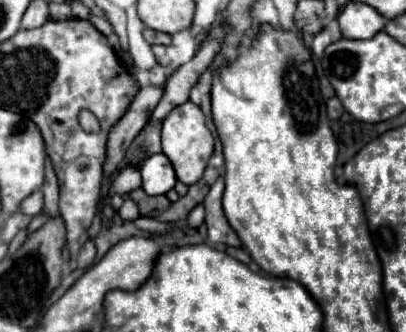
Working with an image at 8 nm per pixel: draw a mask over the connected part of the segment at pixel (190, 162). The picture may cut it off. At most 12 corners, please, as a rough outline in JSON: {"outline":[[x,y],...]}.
{"outline":[[192,101],[162,121],[162,153],[182,183],[202,177],[214,149]]}

